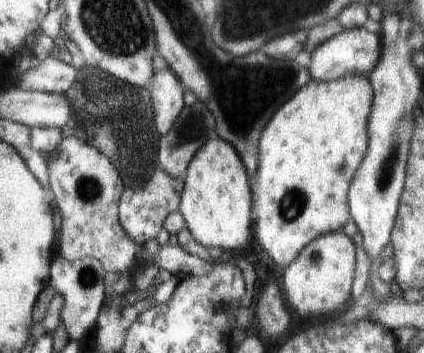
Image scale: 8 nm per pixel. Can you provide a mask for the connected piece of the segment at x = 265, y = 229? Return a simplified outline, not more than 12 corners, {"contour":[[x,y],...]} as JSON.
{"contour":[[368,75],[309,79],[261,134],[253,233],[281,269],[349,221]]}

